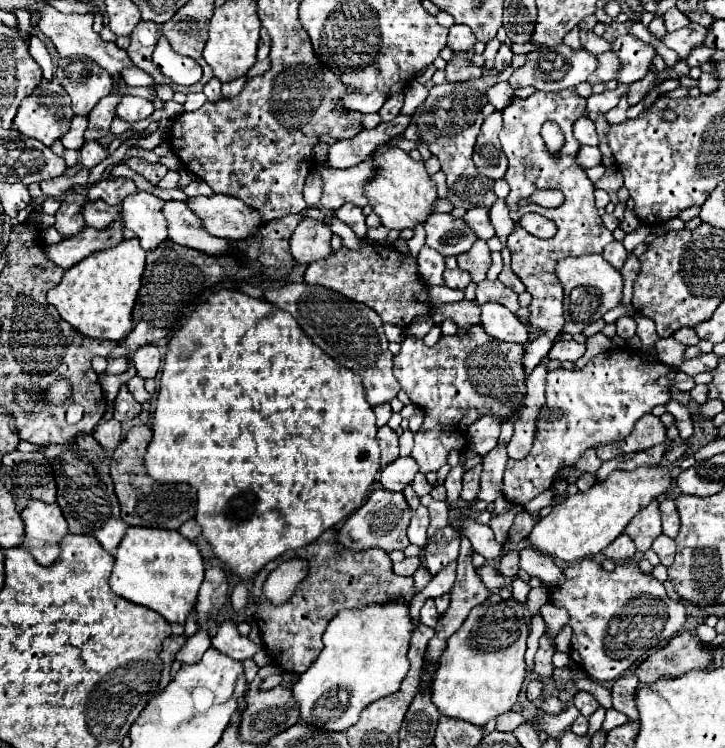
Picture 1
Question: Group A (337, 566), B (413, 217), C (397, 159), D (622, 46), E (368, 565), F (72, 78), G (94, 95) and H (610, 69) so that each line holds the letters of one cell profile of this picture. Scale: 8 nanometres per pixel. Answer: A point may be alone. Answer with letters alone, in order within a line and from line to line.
A E
B C
D
F G
H

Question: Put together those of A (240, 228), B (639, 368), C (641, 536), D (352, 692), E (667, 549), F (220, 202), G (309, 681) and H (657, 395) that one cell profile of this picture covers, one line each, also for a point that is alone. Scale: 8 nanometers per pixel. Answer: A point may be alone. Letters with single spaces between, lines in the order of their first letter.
A F
B H
C
D G
E

